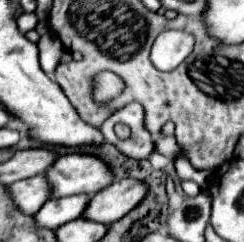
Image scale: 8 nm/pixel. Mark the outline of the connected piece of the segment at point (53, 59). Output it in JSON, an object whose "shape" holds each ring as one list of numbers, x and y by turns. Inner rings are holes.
{"shape":[[47,33,40,38,37,46,41,68,47,74,55,72,55,68,59,64,59,58,61,58,61,54,65,51,62,42,56,36]]}

